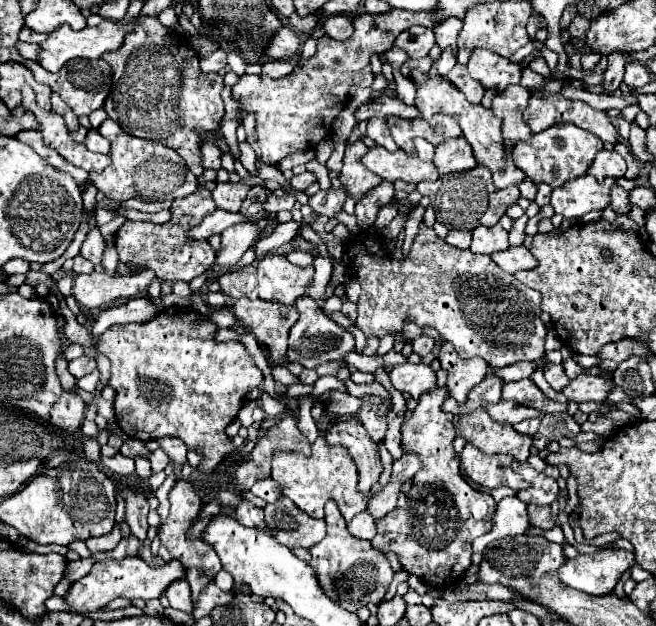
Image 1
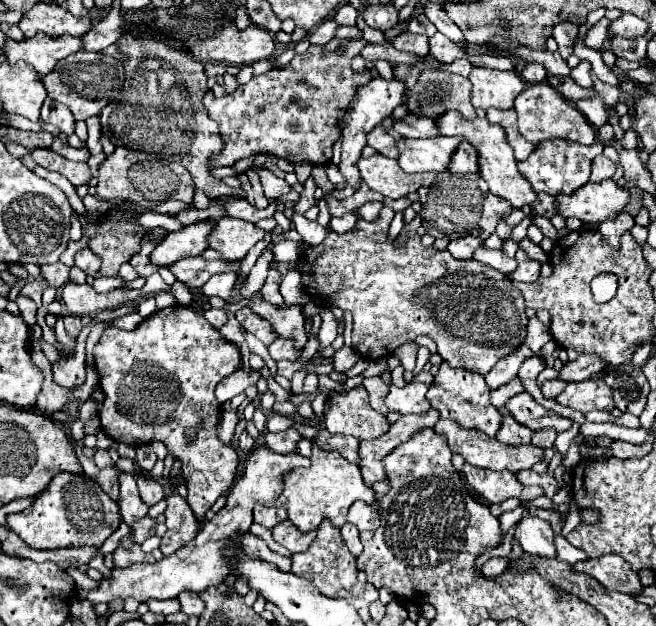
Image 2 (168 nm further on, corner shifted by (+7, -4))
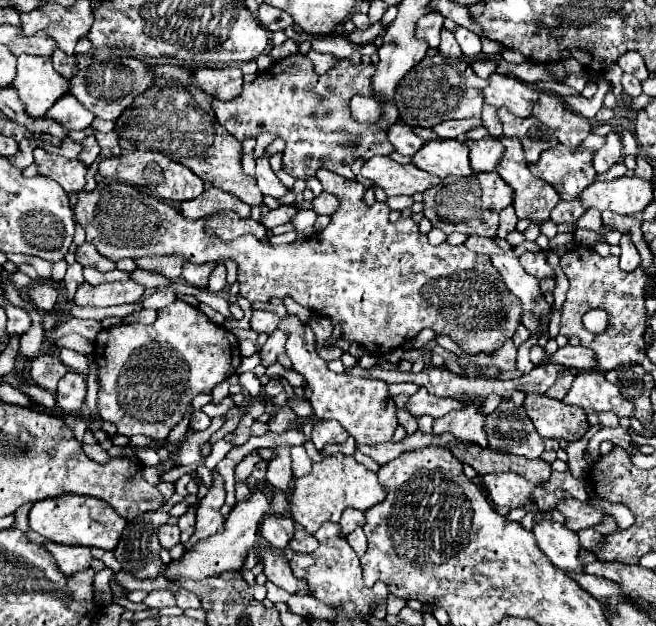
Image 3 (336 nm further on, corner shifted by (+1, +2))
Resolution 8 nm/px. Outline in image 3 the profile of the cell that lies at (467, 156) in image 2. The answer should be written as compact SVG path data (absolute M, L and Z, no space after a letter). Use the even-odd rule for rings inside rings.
M485 137L479 141L465 141L465 145L471 151L471 167L475 171L495 171L497 163L503 157L503 143L493 137Z

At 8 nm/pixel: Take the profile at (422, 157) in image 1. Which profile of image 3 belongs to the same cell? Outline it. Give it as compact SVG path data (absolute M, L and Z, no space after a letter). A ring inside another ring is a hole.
M375 155L367 163L363 163L361 175L371 179L377 187L381 187L387 197L397 195L411 197L441 183L439 177L423 169L417 169L415 165L399 165L385 155Z

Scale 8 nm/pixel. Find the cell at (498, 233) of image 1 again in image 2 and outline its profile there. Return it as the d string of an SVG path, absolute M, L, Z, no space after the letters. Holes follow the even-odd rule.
M481 245L481 247L475 251L473 257L475 257L475 261L487 263L489 267L493 267L493 269L505 273L505 275L509 275L509 273L517 267L517 261L515 261L515 259L509 259L503 251L499 251L499 249L489 249L489 247L485 247L485 245Z

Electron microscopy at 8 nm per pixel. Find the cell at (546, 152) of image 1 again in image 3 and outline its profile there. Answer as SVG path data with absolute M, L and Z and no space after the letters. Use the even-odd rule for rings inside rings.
M557 145L555 149L545 151L539 163L529 165L529 171L547 181L563 201L573 201L595 181L597 171L593 169L591 159L593 151Z

